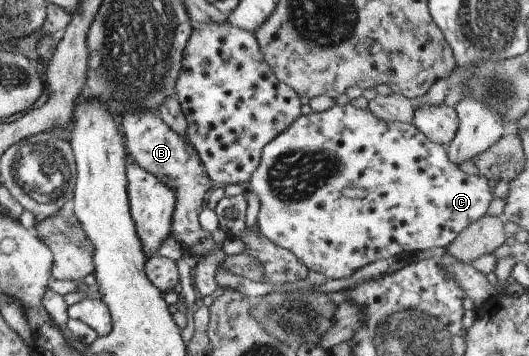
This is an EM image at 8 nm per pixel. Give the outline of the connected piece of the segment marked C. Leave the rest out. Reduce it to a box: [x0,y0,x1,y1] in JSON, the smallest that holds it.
[246,104,492,279]

